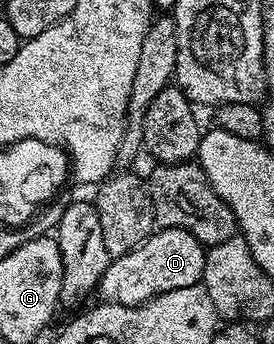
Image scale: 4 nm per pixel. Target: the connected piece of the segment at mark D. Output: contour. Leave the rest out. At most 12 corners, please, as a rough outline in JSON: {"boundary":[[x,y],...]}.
{"boundary":[[159,229],[114,258],[98,296],[140,305],[202,282],[207,249]]}

